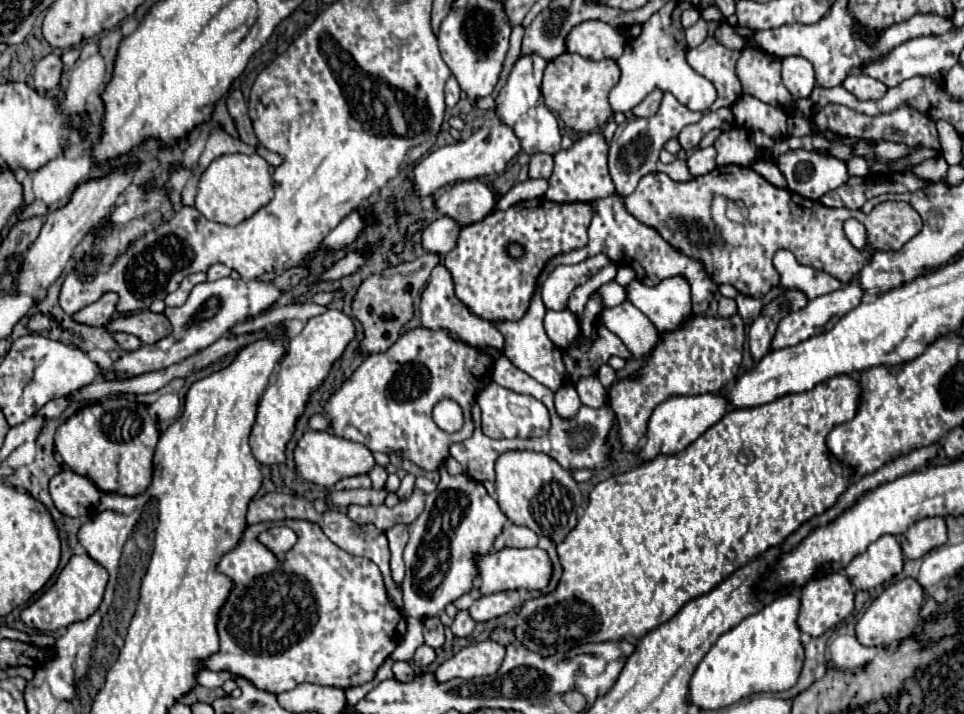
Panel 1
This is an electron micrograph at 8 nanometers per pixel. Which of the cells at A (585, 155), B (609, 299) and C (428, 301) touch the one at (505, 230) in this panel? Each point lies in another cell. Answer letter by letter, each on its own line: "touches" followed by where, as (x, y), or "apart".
A: touches (564, 202)
B: apart
C: touches (459, 298)

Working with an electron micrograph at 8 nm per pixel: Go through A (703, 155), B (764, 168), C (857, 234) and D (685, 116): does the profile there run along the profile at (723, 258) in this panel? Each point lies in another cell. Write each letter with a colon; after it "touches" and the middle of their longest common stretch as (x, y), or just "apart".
A: touches (704, 174)
B: touches (767, 180)
C: touches (863, 229)
D: touches (657, 171)

